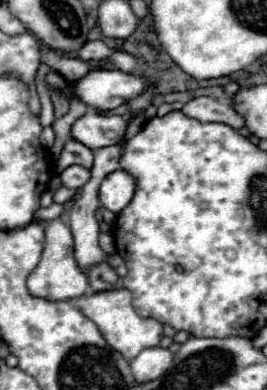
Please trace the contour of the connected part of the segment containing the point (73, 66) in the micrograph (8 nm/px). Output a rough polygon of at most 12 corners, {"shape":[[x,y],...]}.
{"shape":[[40,48],[40,60],[68,80],[82,78],[100,64]]}

